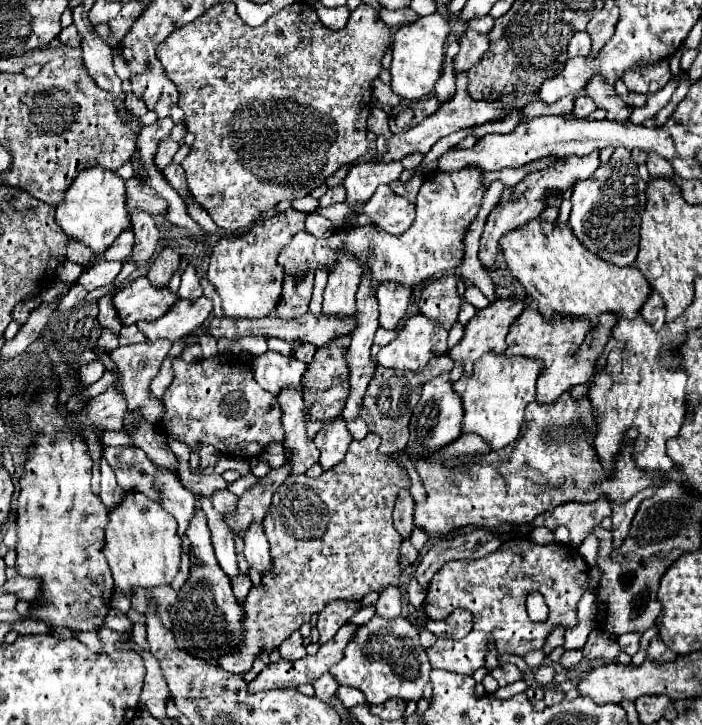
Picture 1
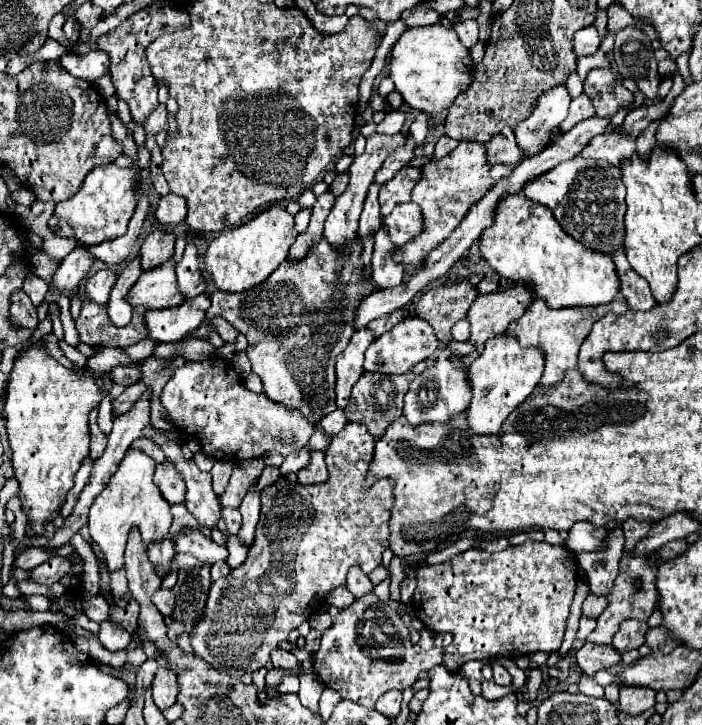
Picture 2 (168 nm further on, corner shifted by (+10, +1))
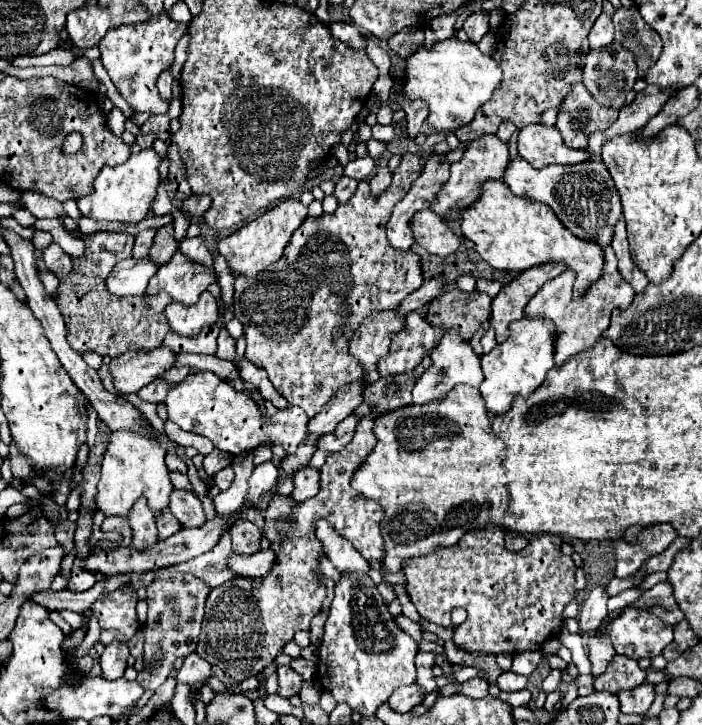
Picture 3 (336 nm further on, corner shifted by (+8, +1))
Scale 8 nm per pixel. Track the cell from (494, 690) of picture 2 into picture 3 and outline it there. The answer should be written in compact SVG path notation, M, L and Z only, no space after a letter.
M528 689L512 691L512 693L504 693L504 691L502 691L498 697L500 697L500 699L504 699L504 701L508 701L510 705L518 707L518 705L526 705L526 703L530 701L530 691L528 691Z

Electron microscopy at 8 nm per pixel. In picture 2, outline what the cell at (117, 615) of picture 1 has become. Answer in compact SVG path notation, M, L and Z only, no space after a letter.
M104 621L104 623L100 623L100 635L98 635L98 639L100 639L102 647L108 649L108 651L122 651L122 649L126 649L130 645L132 635L126 633L116 623Z

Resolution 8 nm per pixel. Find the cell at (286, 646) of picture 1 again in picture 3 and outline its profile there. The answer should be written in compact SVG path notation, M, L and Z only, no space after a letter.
M290 665L278 667L278 683L280 683L278 695L282 695L282 697L296 695L300 691L300 687L302 687L302 681L304 679Z

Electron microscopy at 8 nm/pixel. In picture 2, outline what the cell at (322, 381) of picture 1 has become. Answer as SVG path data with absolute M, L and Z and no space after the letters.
M364 327L362 331L354 333L346 351L338 355L338 361L336 361L336 371L338 371L336 403L340 409L344 409L348 405L352 387L364 373L364 367L362 367L364 351L370 347L370 343L374 343L374 339L376 339L374 333L368 327Z

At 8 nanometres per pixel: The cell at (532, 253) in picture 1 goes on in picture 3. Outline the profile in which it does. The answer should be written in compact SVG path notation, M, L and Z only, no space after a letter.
M504 181L484 183L480 199L462 211L462 233L470 239L480 257L494 269L522 273L542 263L562 263L576 273L572 297L584 297L604 267L604 251L596 243L574 237L550 211L546 203L516 197Z

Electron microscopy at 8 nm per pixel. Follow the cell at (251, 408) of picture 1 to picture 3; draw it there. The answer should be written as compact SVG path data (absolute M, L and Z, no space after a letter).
M192 369L184 381L180 381L176 387L172 387L168 391L166 397L166 409L168 409L168 417L178 423L182 429L198 433L208 437L216 449L226 451L234 457L238 457L240 453L248 453L254 451L258 445L282 445L286 449L286 453L296 453L296 449L306 441L308 437L308 415L298 407L298 405L288 405L286 409L278 409L274 415L262 415L260 405L256 401L252 401L248 395L236 391L230 383L218 379L212 371L200 371L200 369Z

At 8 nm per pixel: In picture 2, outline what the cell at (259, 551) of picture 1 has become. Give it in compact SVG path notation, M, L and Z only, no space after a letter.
M254 481L252 487L248 489L248 493L244 495L242 505L240 505L242 529L240 529L238 537L240 537L242 543L246 543L246 545L252 545L252 541L254 541L254 529L256 529L256 523L258 523L260 507L262 507L262 503L260 503L260 491L258 491L256 481Z

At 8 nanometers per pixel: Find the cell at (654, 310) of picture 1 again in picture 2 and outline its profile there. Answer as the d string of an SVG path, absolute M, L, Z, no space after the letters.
M624 249L614 251L612 261L616 265L616 273L618 273L618 279L620 279L620 293L626 297L628 307L632 311L648 311L650 307L654 307L656 301L650 293L648 283L638 273L632 271L630 263L626 261Z

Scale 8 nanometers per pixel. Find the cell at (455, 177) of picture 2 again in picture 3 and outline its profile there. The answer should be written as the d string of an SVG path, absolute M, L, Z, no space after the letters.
M482 135L474 141L470 141L464 149L464 155L460 161L450 165L450 179L444 183L444 187L436 193L436 199L432 201L432 211L438 215L444 215L444 219L456 219L464 207L470 207L478 201L482 187L488 179L502 179L508 165L508 145L502 143L496 135Z

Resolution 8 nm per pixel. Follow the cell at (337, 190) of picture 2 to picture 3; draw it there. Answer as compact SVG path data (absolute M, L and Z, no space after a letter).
M366 155L366 157L358 157L358 159L354 159L354 161L350 161L346 167L344 167L344 175L348 175L348 177L352 177L352 179L356 179L356 181L362 181L362 179L366 179L370 173L374 173L374 163L372 163L372 159Z

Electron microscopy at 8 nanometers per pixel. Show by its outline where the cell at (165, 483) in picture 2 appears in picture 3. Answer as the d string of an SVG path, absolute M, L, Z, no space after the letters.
M174 489L170 493L170 511L186 529L200 527L206 521L204 511L202 511L202 503L192 491Z

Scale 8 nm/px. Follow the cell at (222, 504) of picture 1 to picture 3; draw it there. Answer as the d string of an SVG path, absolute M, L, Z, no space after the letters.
M236 519L236 523L232 523L232 527L230 527L230 537L232 537L232 549L236 553L252 555L258 551L262 533L260 533L258 525L244 521L244 519Z

